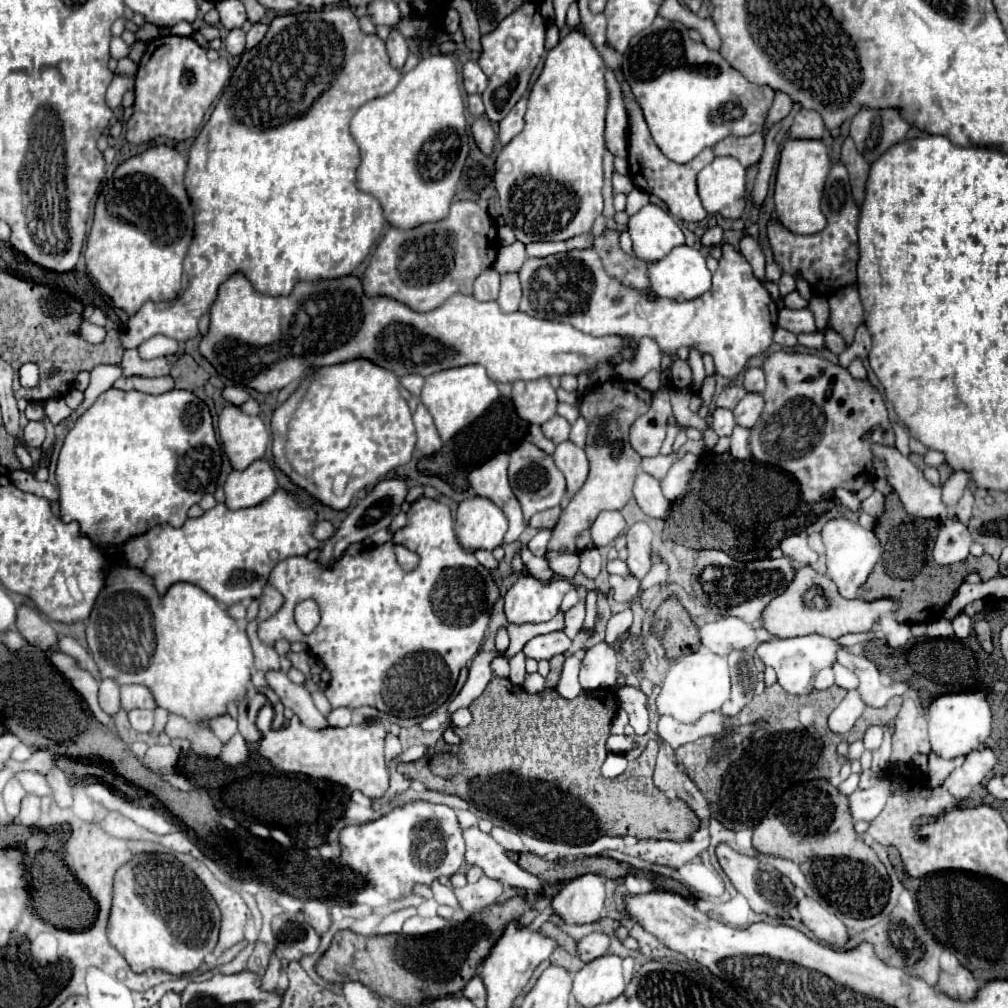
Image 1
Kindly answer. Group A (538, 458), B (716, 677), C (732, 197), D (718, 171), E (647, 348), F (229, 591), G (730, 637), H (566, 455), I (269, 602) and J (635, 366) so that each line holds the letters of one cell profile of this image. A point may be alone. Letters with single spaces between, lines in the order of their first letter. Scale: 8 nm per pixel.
A
B
C D
E J
F
G
H
I

